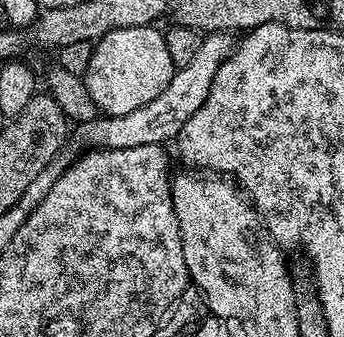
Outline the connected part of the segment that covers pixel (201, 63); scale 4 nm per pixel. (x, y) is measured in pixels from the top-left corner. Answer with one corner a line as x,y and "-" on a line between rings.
212,32
203,35
200,51
193,56
192,62
188,66
177,69
172,82
168,82
168,86
164,86
164,90
156,94
152,102
132,110
132,114
123,116
100,114
95,120
77,125
78,133
75,136
73,133
73,143
75,140
78,144
86,144
82,146
97,150
99,148
128,149
132,146
153,144
166,146
169,145
169,140
170,143
177,141
184,122
188,122
188,118
192,118
192,114
196,114
196,110
204,106
204,98
208,98
208,90
212,90
212,78
216,78
216,70
220,70
222,63
230,57
235,43
235,37
229,32

